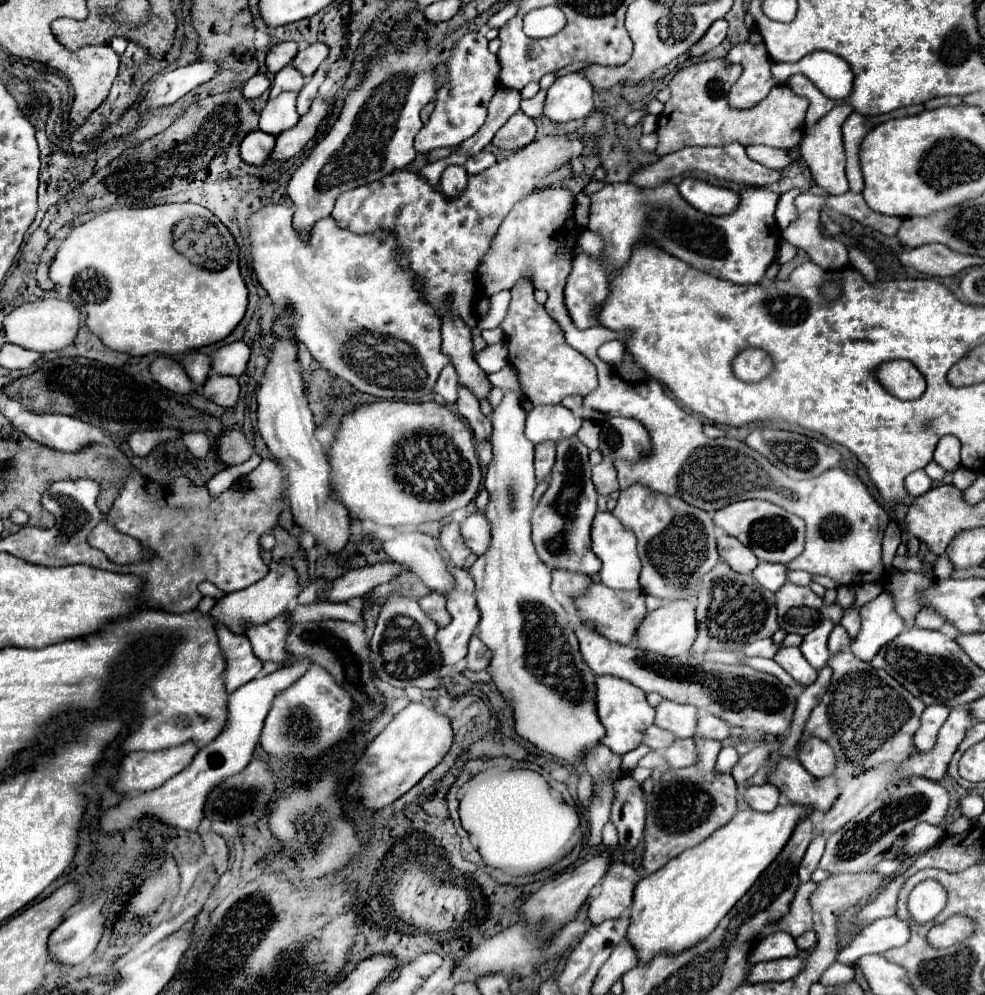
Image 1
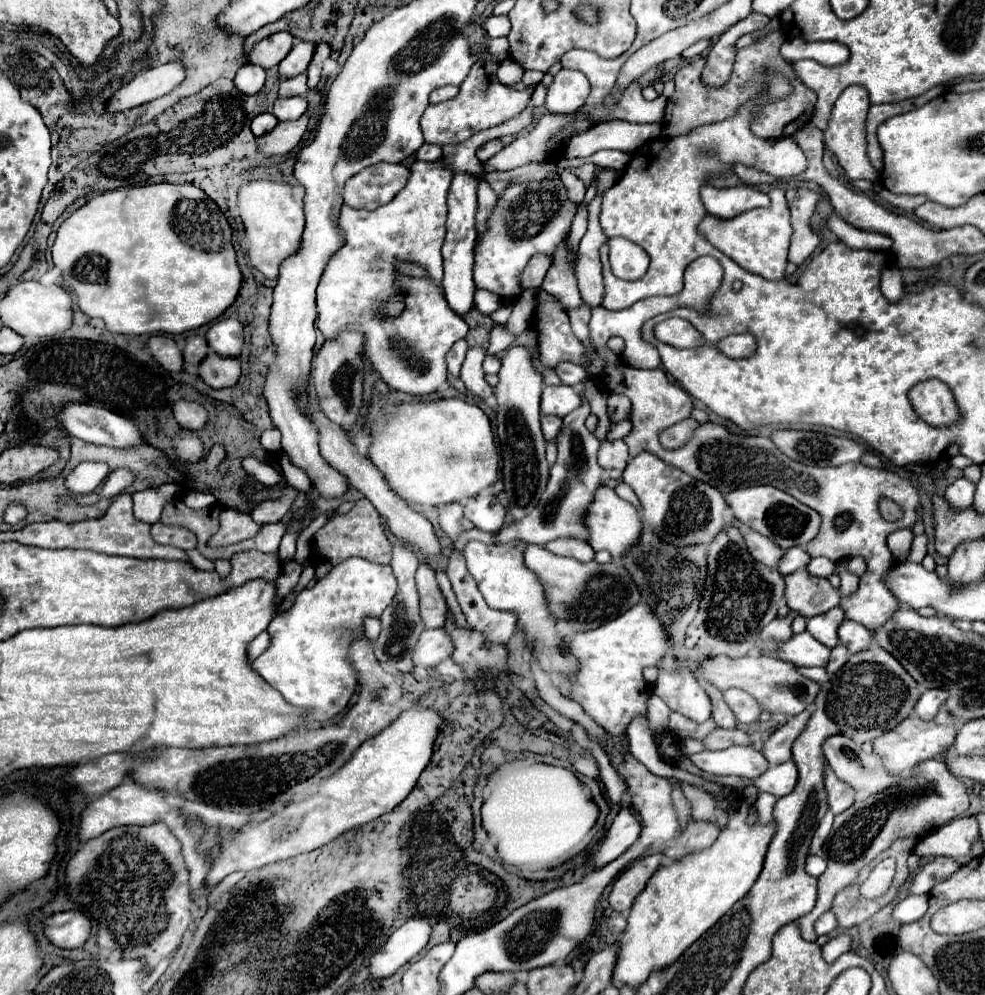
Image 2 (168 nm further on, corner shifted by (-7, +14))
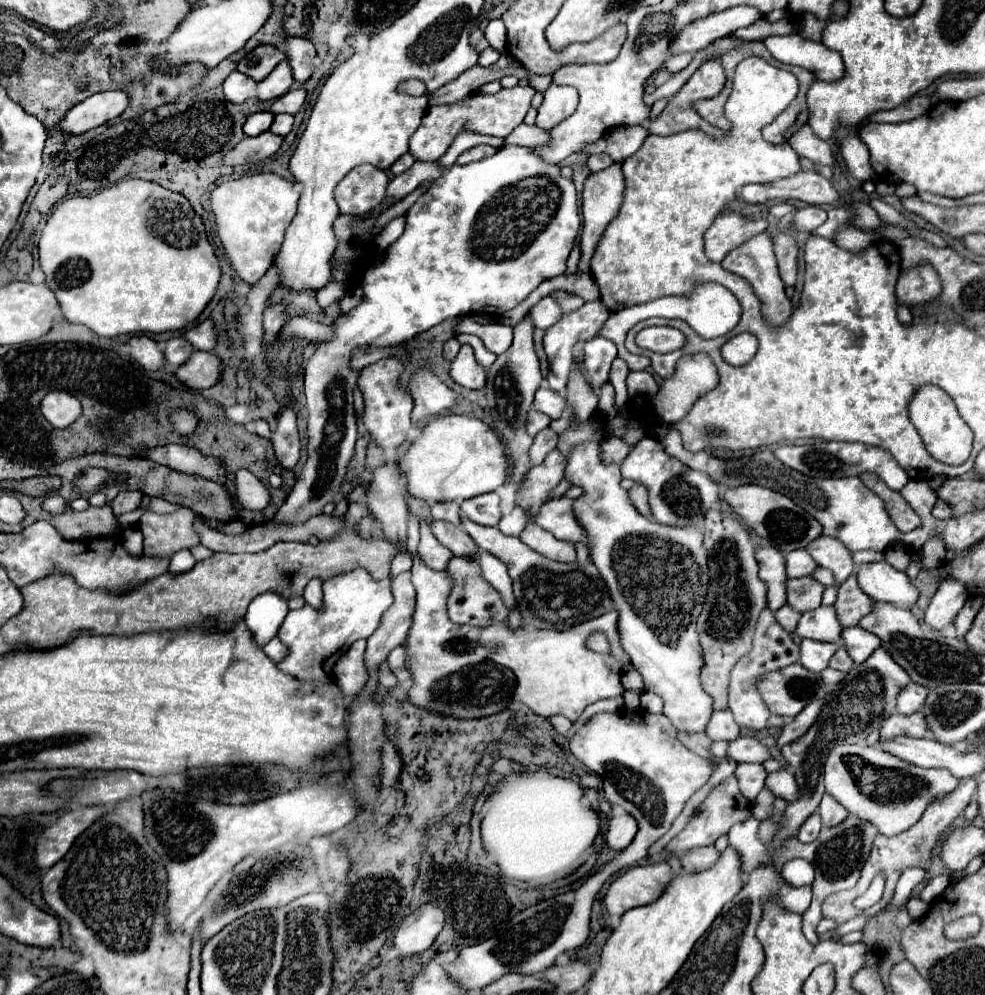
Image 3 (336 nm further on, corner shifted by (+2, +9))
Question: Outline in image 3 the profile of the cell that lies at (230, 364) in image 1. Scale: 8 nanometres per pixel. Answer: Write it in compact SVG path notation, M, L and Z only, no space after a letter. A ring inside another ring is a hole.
M204 320L202 324L188 328L184 332L184 338L196 348L196 350L204 350L204 352L212 352L218 344L218 334L214 328L212 320Z

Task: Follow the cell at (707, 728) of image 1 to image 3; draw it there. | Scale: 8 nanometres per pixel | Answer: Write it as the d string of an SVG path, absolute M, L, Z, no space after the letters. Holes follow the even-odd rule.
M766 608L758 622L756 622L756 632L754 632L754 648L742 656L736 666L732 668L732 674L730 674L730 692L728 692L728 708L732 710L734 714L734 720L740 728L752 728L752 730L762 730L766 728L768 724L768 718L770 718L770 712L768 708L764 706L758 690L754 688L754 680L766 672L772 672L772 670L778 670L778 668L784 668L784 666L790 666L790 664L796 664L798 662L798 646L792 642L790 634L786 630L782 630L782 626L776 624L774 620L774 614Z

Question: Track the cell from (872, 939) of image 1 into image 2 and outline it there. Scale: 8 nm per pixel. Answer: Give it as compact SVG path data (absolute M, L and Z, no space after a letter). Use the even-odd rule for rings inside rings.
M909 895L907 899L903 899L901 903L895 905L893 909L893 917L899 923L909 923L909 921L917 921L925 915L927 911L927 901L929 895Z

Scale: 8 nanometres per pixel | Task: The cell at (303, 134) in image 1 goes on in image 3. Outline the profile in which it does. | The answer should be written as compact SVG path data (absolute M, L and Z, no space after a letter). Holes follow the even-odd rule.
M270 130L256 136L256 138L244 136L240 140L240 144L234 150L230 150L230 154L224 156L224 164L236 166L236 164L248 164L248 162L266 160L266 158L270 158L272 154L278 152L282 142L284 142L284 138L272 134Z

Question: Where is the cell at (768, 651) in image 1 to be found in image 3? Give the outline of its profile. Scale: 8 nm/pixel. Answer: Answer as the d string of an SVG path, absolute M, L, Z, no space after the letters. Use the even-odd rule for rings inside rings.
M784 604L784 606L774 614L774 618L776 618L776 622L780 622L780 626L784 626L784 630L788 630L790 634L794 634L796 624L798 624L798 620L800 620L800 612L796 612L796 610L792 610L788 604Z

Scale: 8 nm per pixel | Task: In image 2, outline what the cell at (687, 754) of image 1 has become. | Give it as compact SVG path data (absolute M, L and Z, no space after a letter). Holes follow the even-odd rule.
M715 729L707 739L707 749L727 749L731 745L753 745L751 735L739 729Z

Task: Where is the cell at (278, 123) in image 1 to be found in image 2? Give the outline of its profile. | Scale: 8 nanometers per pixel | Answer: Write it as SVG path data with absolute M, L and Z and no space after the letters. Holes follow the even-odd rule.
M289 97L289 99L277 99L273 107L273 115L279 121L295 121L307 111L307 99L305 97Z

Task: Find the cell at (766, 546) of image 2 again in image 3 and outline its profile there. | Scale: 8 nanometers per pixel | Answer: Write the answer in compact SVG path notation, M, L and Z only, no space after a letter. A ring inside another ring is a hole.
M772 546L756 548L756 560L760 566L760 578L768 584L768 608L776 612L786 604L786 570L784 556Z

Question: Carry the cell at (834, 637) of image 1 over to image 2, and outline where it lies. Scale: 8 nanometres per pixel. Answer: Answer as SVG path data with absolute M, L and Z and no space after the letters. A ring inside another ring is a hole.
M845 619L841 623L839 639L851 653L859 653L859 651L869 649L873 645L873 633L867 627L863 627L861 623L849 621L849 619Z

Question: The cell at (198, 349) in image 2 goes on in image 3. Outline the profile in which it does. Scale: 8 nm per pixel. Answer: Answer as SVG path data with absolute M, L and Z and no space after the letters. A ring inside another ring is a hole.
M182 336L170 338L170 340L166 342L166 350L164 350L166 370L168 370L168 372L176 372L176 370L188 360L190 354L192 354L192 346L188 344L186 338L182 338Z

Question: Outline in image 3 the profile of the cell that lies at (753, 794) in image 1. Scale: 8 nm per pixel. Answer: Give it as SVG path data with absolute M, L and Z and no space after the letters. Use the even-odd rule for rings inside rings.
M780 768L778 772L768 774L766 788L772 790L774 796L784 798L786 802L792 802L798 798L798 784L794 780L794 774L788 768Z

